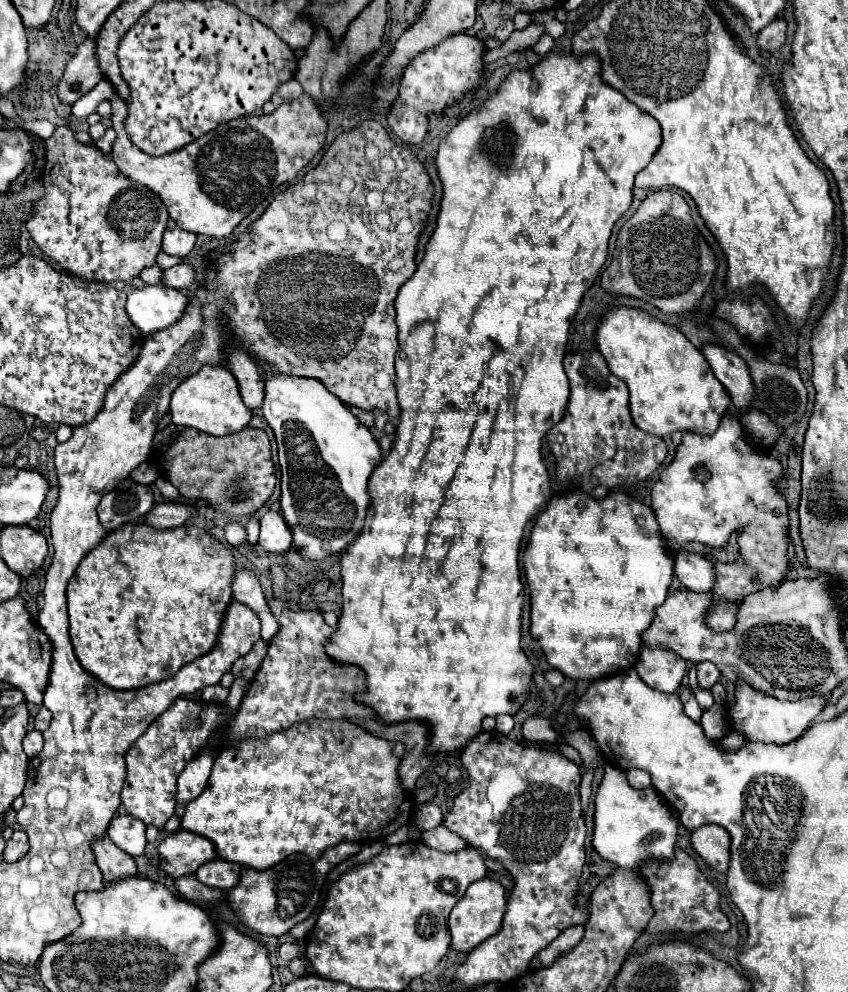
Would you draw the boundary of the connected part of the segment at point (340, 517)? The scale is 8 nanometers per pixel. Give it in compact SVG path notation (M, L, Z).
M259 364L265 374L265 420L275 432L281 464L281 510L303 560L339 554L363 530L369 508L369 478L381 464L381 448L371 430L319 380L285 378Z

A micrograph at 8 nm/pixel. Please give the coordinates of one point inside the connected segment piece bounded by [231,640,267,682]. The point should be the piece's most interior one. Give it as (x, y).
(245, 668)

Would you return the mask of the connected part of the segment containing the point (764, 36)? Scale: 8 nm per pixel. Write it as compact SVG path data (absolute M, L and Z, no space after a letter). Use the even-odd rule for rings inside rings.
M777 18L759 32L759 46L763 50L779 50L785 38L787 38L787 22L783 18Z

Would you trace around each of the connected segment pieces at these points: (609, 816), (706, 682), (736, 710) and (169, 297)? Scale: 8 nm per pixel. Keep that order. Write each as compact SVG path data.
M605 764L605 774L595 794L595 830L593 848L597 854L619 868L637 870L649 858L669 860L675 856L679 818L673 806L657 794L653 786L635 790L629 786L625 770Z
M711 662L697 664L697 684L699 684L699 688L709 690L717 682L717 678L719 678L719 670Z
M745 680L735 682L735 698L727 706L727 720L729 728L743 734L747 742L763 742L763 744L789 744L797 740L809 726L811 722L821 714L825 708L827 698L823 696L809 696L809 698L799 698L799 700L779 700L775 696L763 694L755 688L751 688Z
M157 284L135 288L127 296L125 312L143 334L151 334L177 322L185 312L185 306L187 296L183 296L179 290Z

